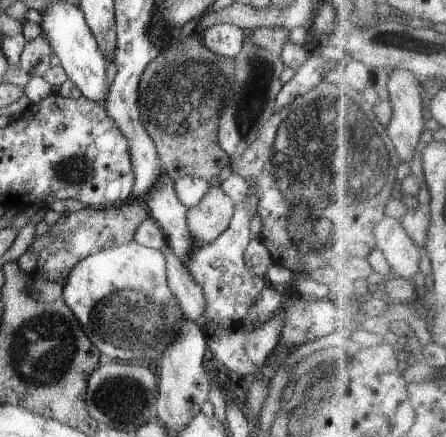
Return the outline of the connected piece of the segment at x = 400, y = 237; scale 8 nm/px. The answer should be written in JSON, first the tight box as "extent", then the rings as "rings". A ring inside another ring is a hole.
{"extent":[376,216,425,281],"rings":[[[387,216],[376,226],[376,236],[378,248],[386,254],[395,269],[394,274],[413,281],[420,272],[420,259],[425,251],[406,231],[402,220]]]}

